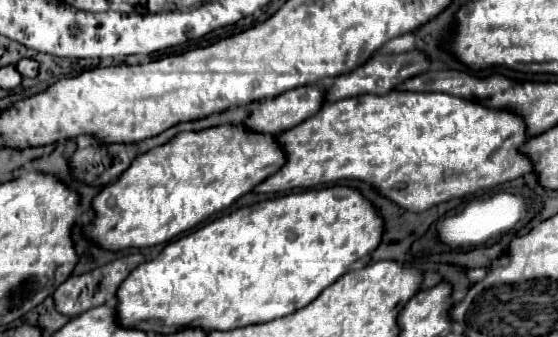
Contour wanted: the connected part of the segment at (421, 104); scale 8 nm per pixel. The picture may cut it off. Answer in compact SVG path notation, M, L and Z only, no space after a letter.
M389 91L383 97L379 97L379 95L359 95L359 97L335 101L331 105L323 105L323 109L319 109L319 113L315 117L309 117L307 121L301 121L299 125L295 125L289 131L283 131L277 137L279 137L279 141L283 141L283 145L287 145L287 165L283 165L283 169L279 169L279 173L275 173L275 177L269 177L267 181L263 181L263 185L257 185L253 189L253 193L281 193L281 191L291 191L291 189L311 189L311 187L317 187L317 185L337 183L341 179L353 179L353 181L365 181L365 183L369 183L379 195L387 197L389 201L393 201L395 205L403 207L405 211L421 213L421 211L427 211L429 207L439 205L443 201L449 201L449 199L455 199L455 197L465 197L465 195L475 193L479 189L495 187L499 183L517 179L519 175L525 175L525 173L531 171L529 157L525 157L523 153L519 153L519 147L529 139L527 133L525 133L525 123L523 123L523 119L519 115L509 113L509 111L487 109L487 107L475 103L475 101L465 101L465 99L459 99L459 97L445 95L445 93L403 93L403 91Z

